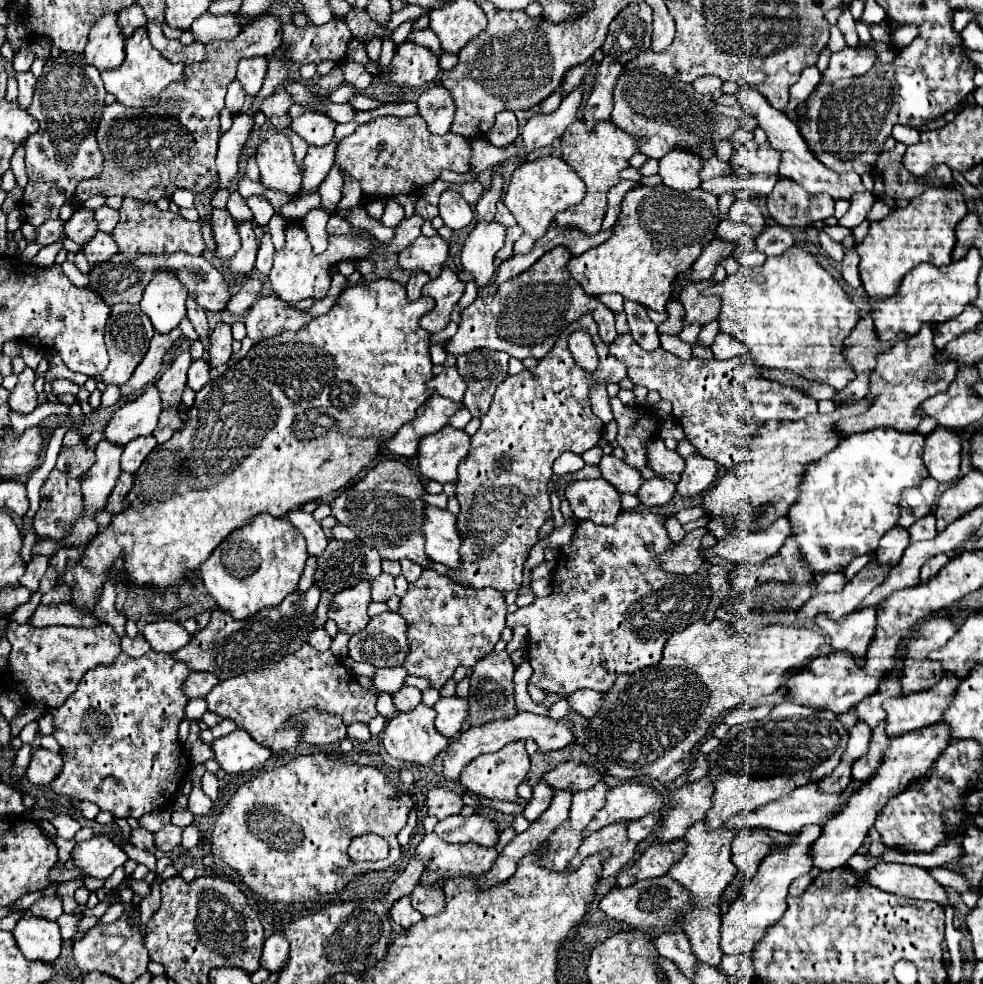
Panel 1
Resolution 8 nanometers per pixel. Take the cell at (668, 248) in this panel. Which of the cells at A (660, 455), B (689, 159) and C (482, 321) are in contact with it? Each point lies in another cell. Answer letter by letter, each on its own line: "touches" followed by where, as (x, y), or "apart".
A: apart
B: touches (678, 189)
C: touches (577, 281)

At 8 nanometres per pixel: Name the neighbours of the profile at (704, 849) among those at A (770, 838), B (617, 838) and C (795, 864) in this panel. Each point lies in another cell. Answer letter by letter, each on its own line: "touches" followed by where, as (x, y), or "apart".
A: touches (730, 854)
B: apart
C: touches (719, 936)

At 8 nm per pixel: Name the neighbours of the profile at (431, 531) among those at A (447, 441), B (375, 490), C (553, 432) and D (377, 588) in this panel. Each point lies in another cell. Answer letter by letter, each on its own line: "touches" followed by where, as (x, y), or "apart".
A: apart
B: touches (424, 536)
C: touches (462, 544)
D: apart

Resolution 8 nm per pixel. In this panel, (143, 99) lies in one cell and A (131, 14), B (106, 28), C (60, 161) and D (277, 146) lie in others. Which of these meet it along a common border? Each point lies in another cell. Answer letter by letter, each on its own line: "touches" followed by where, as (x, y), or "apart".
A: touches (134, 31)
B: touches (123, 59)
C: touches (103, 83)
D: apart

